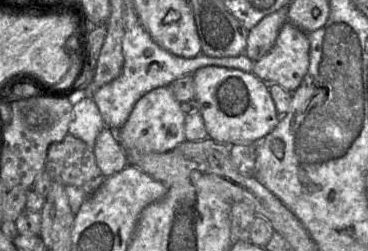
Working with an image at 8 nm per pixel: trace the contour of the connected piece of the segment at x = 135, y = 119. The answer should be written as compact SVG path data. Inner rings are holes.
M169 86L155 88L135 104L126 123L116 131L117 139L123 148L135 147L147 152L163 153L174 149L185 139L185 116L181 103L175 98Z

